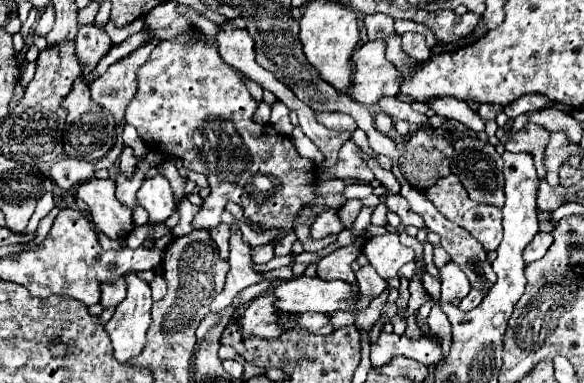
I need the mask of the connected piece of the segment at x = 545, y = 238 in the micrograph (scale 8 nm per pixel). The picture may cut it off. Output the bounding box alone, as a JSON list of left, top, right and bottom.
[524,233,552,263]

